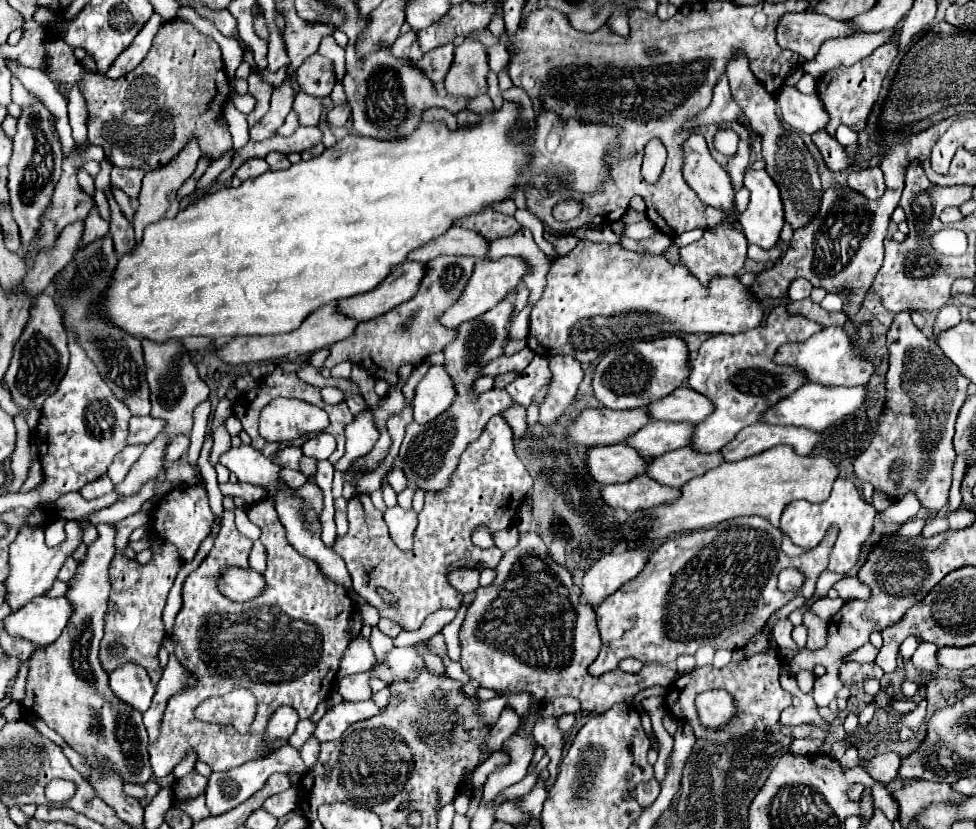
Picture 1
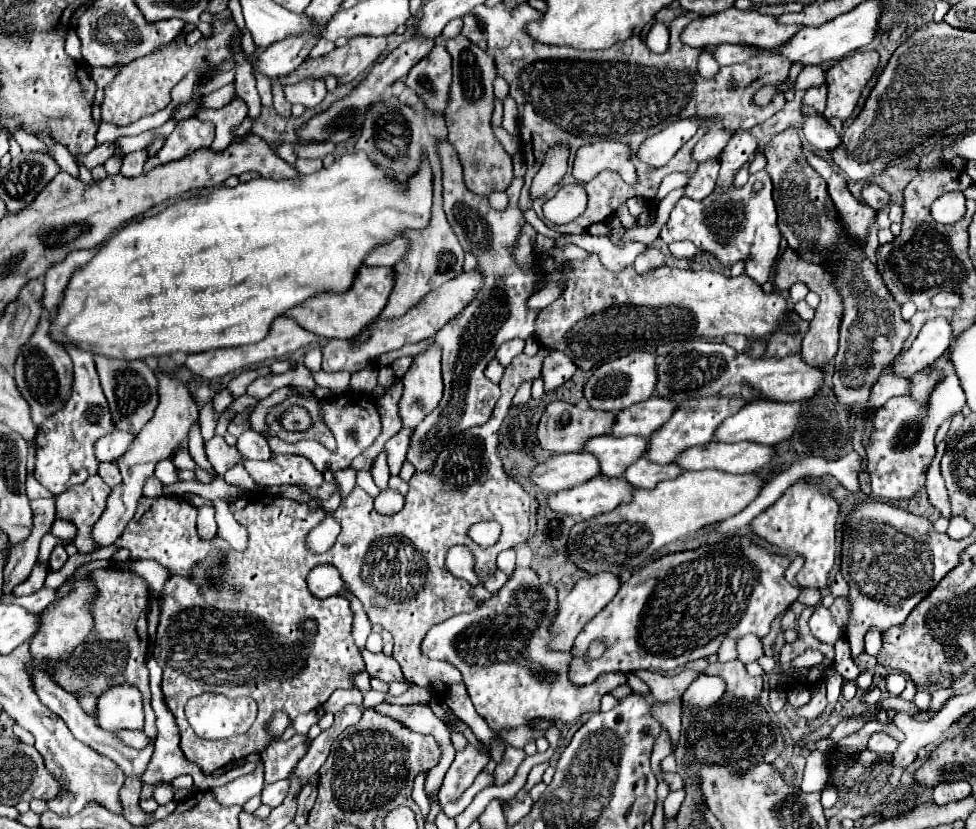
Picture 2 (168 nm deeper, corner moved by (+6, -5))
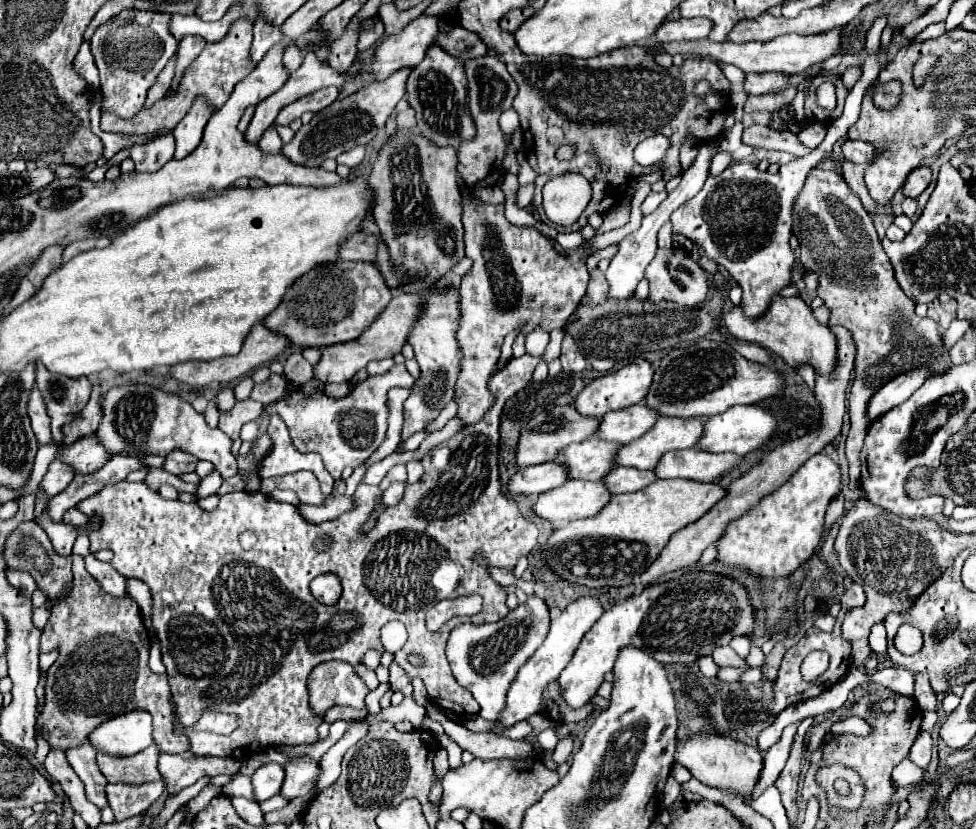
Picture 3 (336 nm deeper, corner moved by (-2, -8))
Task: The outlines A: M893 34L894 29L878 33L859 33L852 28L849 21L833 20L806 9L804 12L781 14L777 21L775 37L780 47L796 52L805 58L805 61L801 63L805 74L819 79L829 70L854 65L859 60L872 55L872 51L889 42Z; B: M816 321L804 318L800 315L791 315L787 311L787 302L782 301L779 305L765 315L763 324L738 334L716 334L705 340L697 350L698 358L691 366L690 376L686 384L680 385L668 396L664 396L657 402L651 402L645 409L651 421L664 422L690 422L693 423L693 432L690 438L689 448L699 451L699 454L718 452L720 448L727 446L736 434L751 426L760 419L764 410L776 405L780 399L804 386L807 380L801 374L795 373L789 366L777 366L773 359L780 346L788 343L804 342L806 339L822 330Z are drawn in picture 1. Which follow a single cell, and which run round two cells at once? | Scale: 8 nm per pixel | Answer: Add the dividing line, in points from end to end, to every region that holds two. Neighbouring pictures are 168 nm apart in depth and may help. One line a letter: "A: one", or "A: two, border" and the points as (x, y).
A: two, border (855, 32), (847, 36), (838, 36), (825, 40), (819, 46), (815, 55), (805, 60)
B: two, border (686, 383), (691, 389), (702, 393), (713, 406), (709, 414), (694, 424)

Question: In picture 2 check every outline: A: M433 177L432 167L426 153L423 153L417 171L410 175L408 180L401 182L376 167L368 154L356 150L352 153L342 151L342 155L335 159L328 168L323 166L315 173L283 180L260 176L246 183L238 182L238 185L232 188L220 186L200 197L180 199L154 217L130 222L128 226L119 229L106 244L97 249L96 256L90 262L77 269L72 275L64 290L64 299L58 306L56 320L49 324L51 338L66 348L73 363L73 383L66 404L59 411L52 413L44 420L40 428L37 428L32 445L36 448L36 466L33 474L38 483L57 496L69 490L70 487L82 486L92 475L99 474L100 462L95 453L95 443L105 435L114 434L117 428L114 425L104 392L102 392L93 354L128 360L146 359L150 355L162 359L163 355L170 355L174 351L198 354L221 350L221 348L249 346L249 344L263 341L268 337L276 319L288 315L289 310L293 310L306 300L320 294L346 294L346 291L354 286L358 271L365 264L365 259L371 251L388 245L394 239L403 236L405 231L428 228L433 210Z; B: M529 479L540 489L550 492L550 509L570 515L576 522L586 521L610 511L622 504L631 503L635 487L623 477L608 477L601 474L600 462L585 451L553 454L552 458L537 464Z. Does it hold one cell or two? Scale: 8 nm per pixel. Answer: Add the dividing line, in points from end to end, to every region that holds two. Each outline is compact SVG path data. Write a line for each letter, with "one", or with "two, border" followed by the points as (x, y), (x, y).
A: two, border (64, 346), (72, 343), (92, 354)
B: two, border (600, 474), (586, 482), (558, 490), (551, 494)

